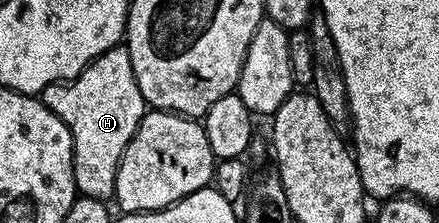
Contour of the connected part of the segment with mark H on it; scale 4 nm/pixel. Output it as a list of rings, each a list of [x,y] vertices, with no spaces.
[[[125,47],[105,51],[100,57],[94,58],[91,64],[86,65],[72,81],[45,86],[41,100],[66,123],[71,132],[75,148],[73,171],[75,172],[76,190],[84,197],[92,197],[102,202],[114,198],[119,164],[125,147],[137,131],[141,116],[141,108],[139,109],[141,98],[129,51]]]

